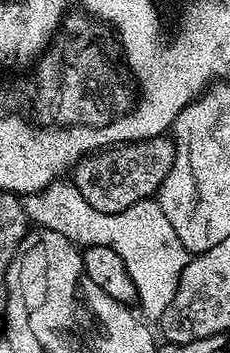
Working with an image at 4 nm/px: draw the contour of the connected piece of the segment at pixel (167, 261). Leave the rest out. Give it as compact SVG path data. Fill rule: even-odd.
M59 181L48 185L43 191L37 191L34 195L25 196L22 204L26 210L26 218L31 224L60 233L82 249L104 245L115 253L120 253L120 261L124 261L128 277L132 277L132 285L136 285L138 294L136 303L137 306L142 306L141 314L147 320L161 320L164 309L168 309L172 297L176 297L176 285L180 285L180 275L184 273L188 252L180 237L176 237L176 229L172 229L168 217L164 217L164 209L160 209L157 198L128 203L121 209L103 209L101 206L84 201L84 197L80 197L73 182Z

